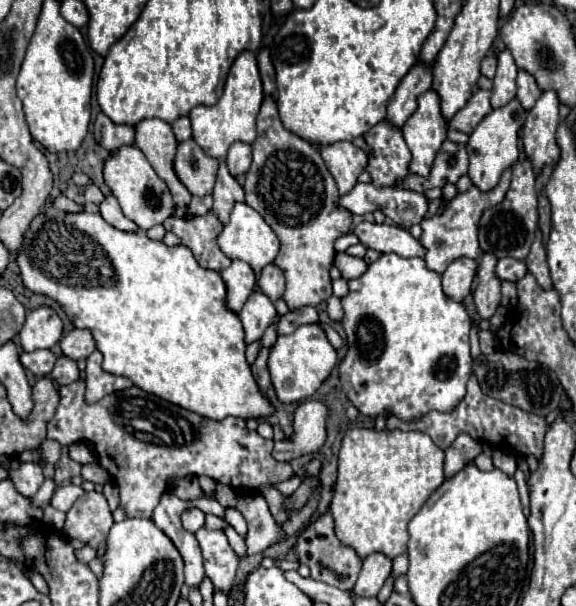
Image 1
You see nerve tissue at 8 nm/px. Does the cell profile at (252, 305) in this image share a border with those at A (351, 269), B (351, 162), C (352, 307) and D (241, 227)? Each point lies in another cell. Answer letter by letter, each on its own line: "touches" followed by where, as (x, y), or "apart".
A: apart
B: apart
C: apart
D: apart

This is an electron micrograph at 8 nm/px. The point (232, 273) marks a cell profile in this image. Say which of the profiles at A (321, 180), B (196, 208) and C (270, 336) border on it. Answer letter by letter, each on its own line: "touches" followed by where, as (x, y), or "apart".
A: apart
B: apart
C: apart

